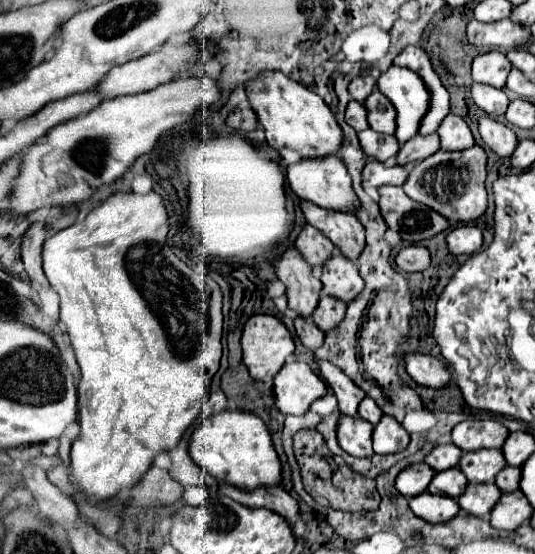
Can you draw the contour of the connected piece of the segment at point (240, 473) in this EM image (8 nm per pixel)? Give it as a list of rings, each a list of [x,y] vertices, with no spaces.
[[[225,409],[215,413],[197,427],[189,445],[191,457],[217,481],[231,483],[241,489],[253,489],[259,485],[279,485],[281,463],[271,445],[271,435],[265,423],[247,411]]]

